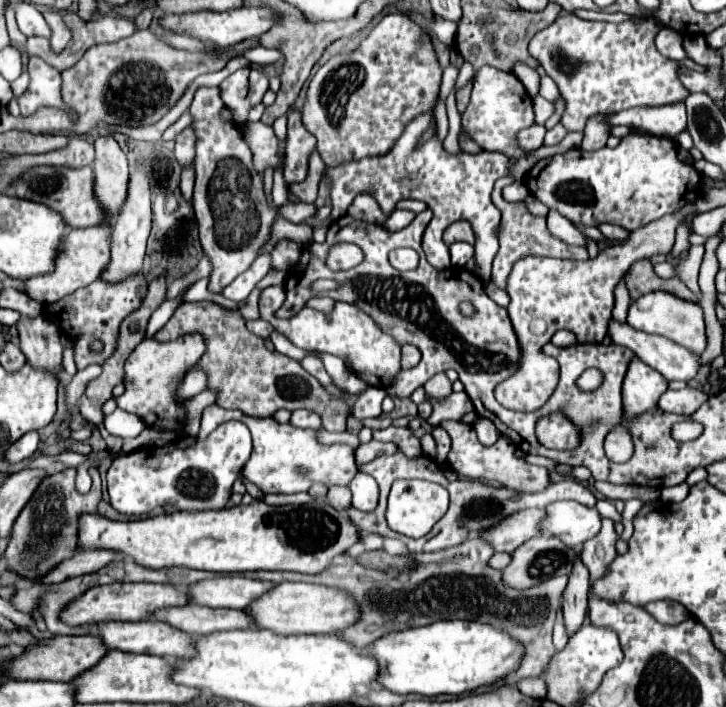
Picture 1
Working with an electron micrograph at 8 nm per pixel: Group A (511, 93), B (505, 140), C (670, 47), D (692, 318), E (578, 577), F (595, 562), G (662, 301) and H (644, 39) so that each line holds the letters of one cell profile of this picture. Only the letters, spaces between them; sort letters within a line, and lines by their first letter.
A B
C
D G
E
F
H

